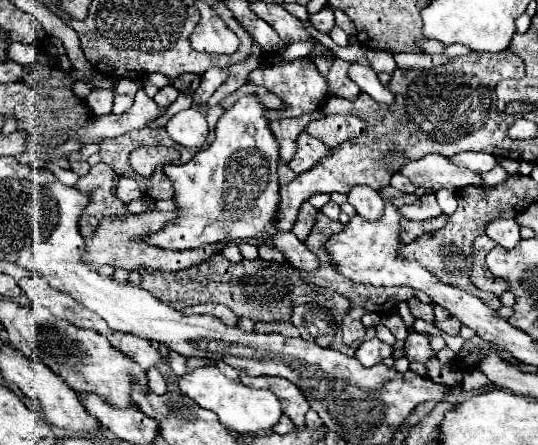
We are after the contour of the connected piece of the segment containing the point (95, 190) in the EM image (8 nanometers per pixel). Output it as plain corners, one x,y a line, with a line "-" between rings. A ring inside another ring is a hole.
96,163
90,167
90,173
80,177
76,189
88,189
90,203
80,217
80,233
92,237
96,227
108,217
126,215
126,205
116,197
118,175
108,163

